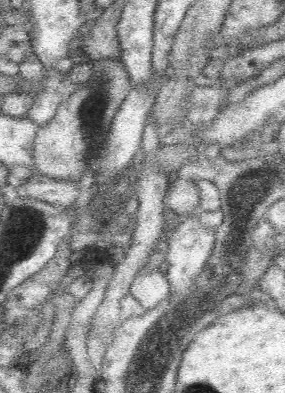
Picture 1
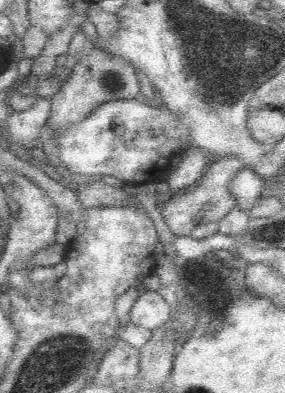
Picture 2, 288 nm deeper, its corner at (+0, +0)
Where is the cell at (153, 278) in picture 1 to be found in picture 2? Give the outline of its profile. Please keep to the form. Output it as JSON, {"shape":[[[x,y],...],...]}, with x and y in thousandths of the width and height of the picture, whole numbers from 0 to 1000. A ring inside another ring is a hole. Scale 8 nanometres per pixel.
{"shape":[[[519,728],[519,738],[491,748],[463,794],[449,799],[449,819],[533,845],[568,824],[596,819],[596,794],[604,779],[575,768],[575,758],[547,743],[547,728]]]}

